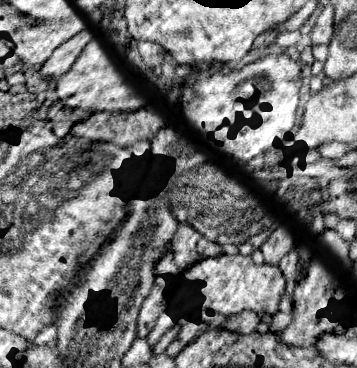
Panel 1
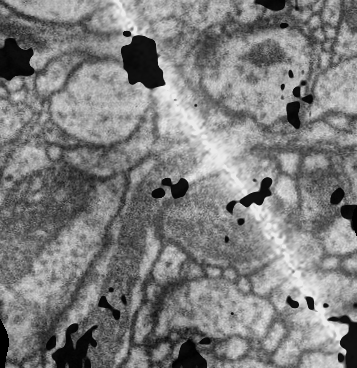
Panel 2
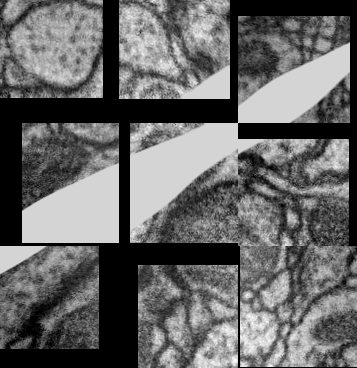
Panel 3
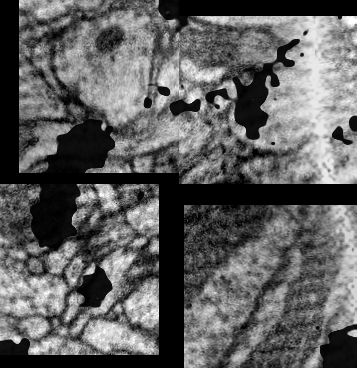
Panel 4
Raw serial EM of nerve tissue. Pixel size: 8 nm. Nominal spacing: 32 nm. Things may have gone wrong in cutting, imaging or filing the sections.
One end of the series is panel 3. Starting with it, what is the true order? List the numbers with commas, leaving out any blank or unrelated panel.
3, 1, 2, 4

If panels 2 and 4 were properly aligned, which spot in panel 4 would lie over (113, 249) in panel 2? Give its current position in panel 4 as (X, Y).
(296, 270)

